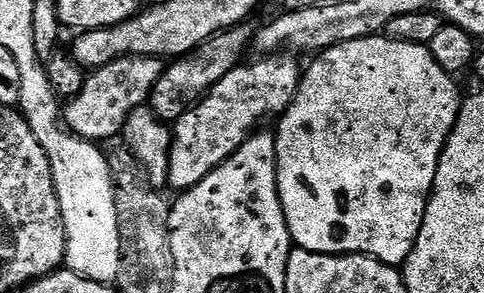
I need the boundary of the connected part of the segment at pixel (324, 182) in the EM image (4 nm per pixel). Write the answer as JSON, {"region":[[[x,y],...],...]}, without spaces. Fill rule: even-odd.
{"region":[[[386,34],[370,35],[357,41],[345,41],[318,52],[311,64],[306,64],[299,80],[299,88],[293,101],[278,120],[275,131],[277,149],[277,185],[285,221],[289,225],[291,242],[298,250],[312,251],[322,255],[368,255],[391,267],[402,268],[413,253],[417,233],[421,233],[421,221],[425,221],[425,209],[429,205],[431,190],[437,177],[437,165],[447,144],[449,133],[459,116],[461,94],[454,78],[447,74],[433,57],[430,46],[406,43],[400,39],[388,39]]]}

